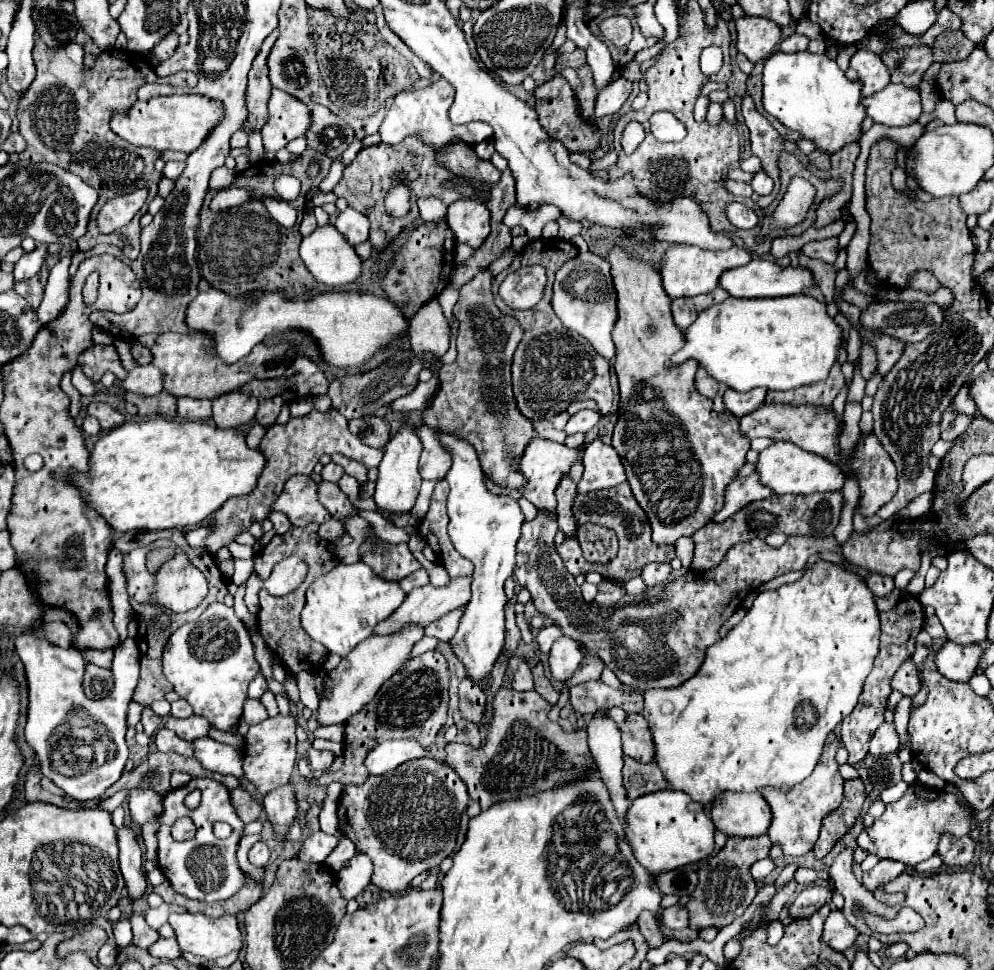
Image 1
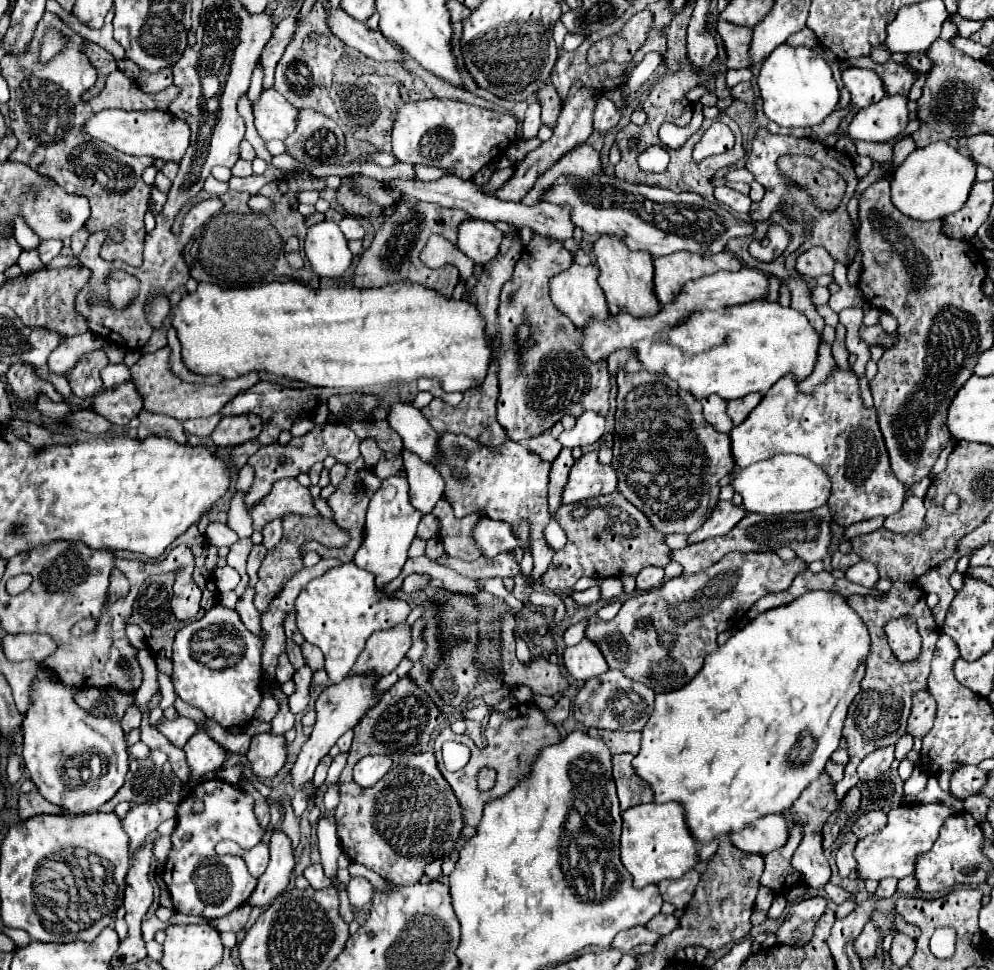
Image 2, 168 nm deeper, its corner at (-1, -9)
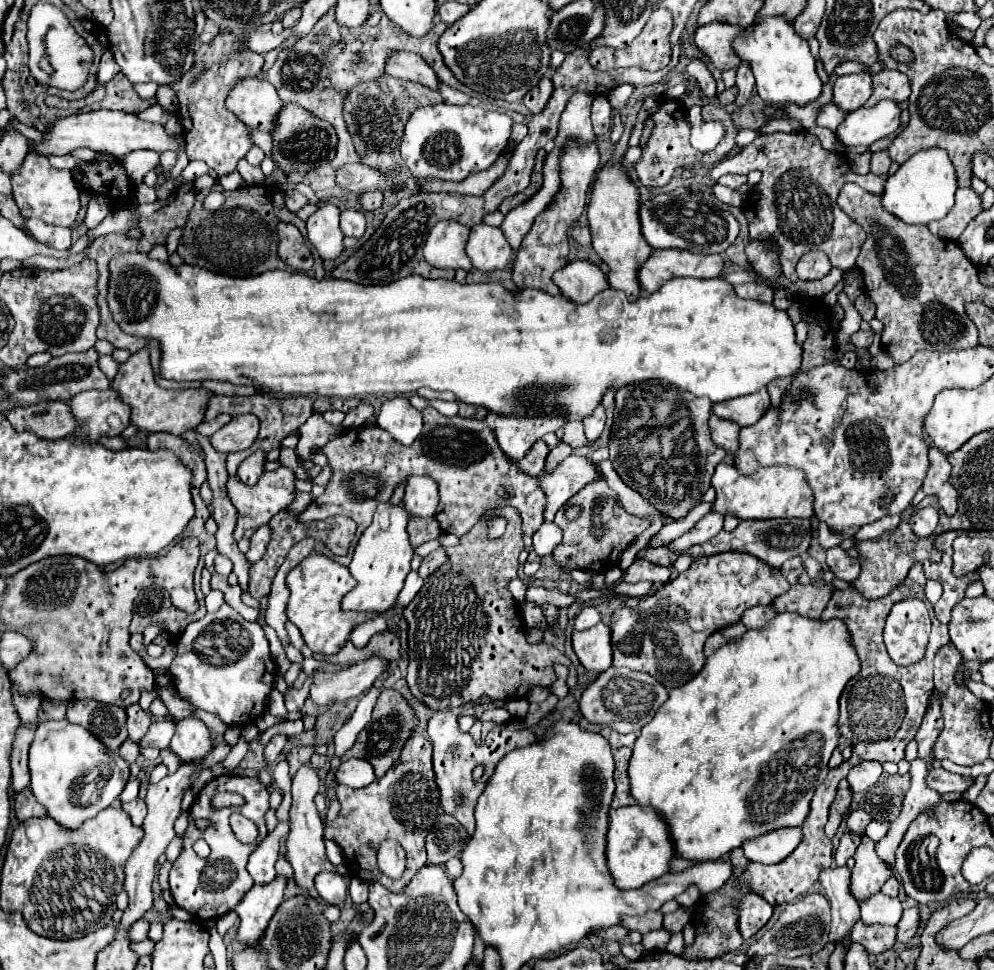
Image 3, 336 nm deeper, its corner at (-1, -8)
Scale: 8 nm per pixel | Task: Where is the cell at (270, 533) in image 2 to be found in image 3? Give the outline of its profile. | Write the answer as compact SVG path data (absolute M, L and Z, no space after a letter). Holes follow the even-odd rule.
M261 526L259 530L255 530L253 536L251 536L251 548L249 548L249 552L245 554L245 558L249 558L249 562L255 564L255 562L265 554L269 540L271 540L271 530L269 530L269 526Z

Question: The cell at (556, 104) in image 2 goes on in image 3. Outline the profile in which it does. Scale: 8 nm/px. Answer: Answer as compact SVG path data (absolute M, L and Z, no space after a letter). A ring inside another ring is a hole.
M545 76L545 78L541 78L541 84L537 84L537 88L531 88L525 94L523 104L527 106L527 110L531 114L537 114L537 112L541 112L545 108L547 100L551 98L551 94L553 94L553 84L551 84L551 78Z

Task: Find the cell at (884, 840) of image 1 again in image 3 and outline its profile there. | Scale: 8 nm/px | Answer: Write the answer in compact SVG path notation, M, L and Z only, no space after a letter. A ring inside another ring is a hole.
M863 836L855 852L855 868L851 874L851 894L855 900L865 900L881 890L887 878L891 878L889 866L875 854L875 842Z

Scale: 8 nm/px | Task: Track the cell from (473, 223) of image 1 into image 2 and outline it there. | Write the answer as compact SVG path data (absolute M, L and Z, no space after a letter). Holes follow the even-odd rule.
M467 219L459 225L457 249L475 263L485 265L497 255L501 239L503 233L493 223L481 219Z

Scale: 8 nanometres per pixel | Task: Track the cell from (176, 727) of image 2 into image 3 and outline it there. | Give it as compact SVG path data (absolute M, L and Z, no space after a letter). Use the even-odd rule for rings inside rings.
M155 720L151 722L147 734L141 738L139 746L157 746L157 748L169 748L169 742L175 732L175 722L171 720Z

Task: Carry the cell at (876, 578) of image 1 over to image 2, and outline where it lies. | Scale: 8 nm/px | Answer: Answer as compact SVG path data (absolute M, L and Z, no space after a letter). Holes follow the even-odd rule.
M859 561L857 565L849 567L849 569L845 571L845 577L847 577L849 581L861 583L861 585L865 585L865 587L869 587L869 589L873 589L873 587L877 585L877 581L879 581L879 573L877 573L875 565L873 565L873 563L865 563L865 561Z

